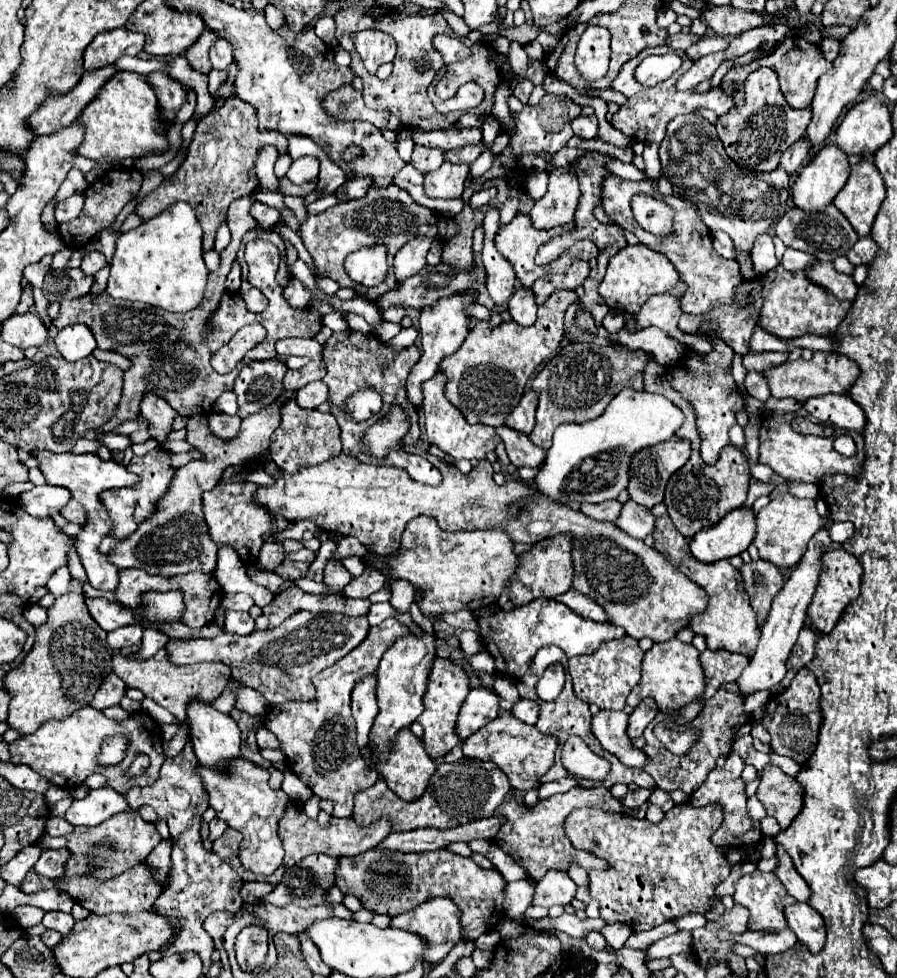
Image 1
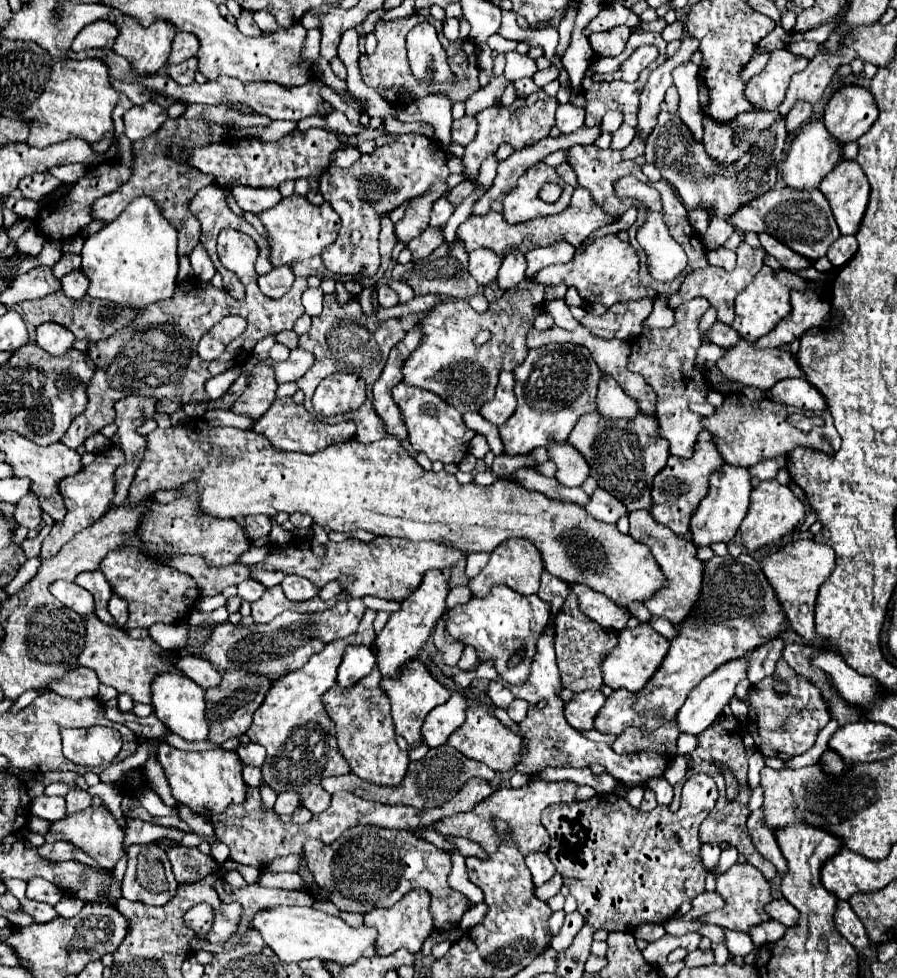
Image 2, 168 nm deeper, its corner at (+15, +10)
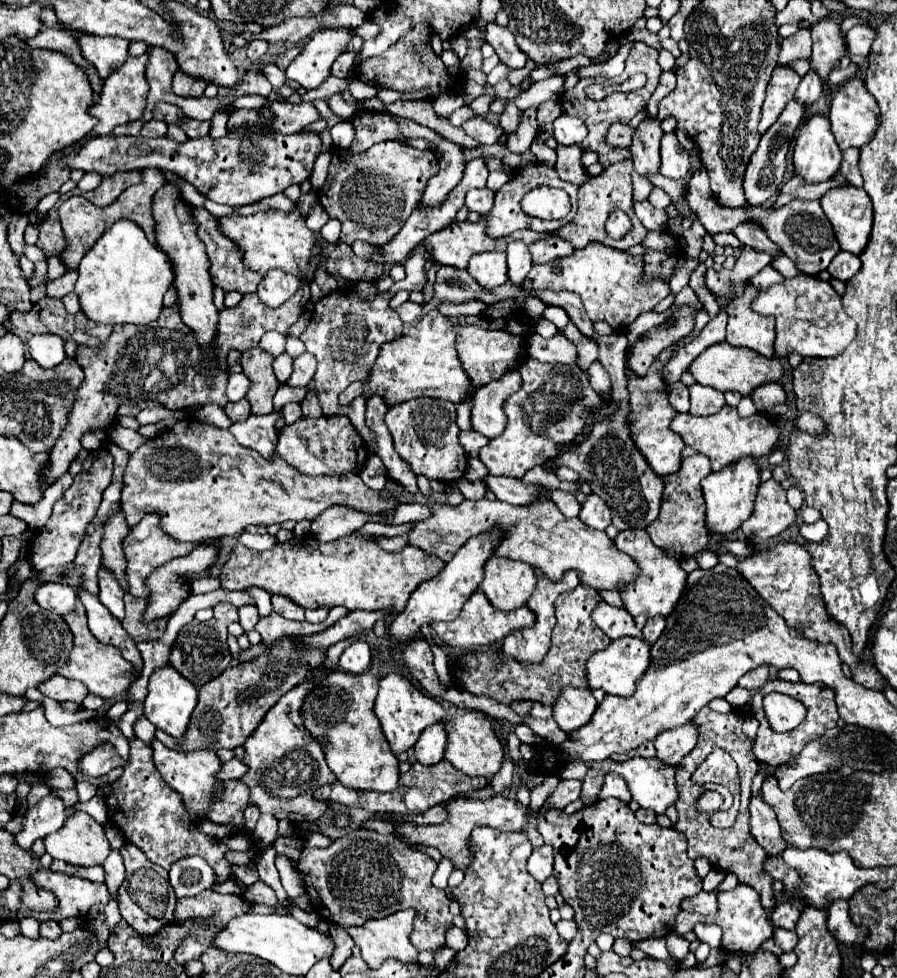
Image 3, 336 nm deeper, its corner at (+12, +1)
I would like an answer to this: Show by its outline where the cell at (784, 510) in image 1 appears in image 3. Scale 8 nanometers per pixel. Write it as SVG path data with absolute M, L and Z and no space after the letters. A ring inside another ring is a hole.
M768 479L760 483L754 511L740 529L748 541L766 541L788 529L794 519L796 511L788 505L786 491L776 479Z

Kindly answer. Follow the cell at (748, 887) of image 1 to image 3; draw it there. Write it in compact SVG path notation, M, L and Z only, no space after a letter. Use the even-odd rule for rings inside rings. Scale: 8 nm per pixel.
M736 885L732 891L720 891L718 893L718 913L712 917L700 917L700 919L692 919L694 915L690 911L680 911L676 917L676 933L682 935L686 931L692 931L692 927L696 923L716 923L722 927L722 949L728 953L752 953L756 951L766 939L772 937L774 927L768 921L766 911L760 905L760 897L756 895L756 891L752 891L752 887L744 887L744 885Z

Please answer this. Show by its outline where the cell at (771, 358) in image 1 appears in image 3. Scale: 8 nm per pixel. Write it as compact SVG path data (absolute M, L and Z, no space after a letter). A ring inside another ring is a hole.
M796 275L782 283L770 285L752 301L752 311L764 317L776 317L776 357L786 357L794 351L802 357L832 357L840 355L856 337L856 323L844 315L840 295L828 281L818 277Z

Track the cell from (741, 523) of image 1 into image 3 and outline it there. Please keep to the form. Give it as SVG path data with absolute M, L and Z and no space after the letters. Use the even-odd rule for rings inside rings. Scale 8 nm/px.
M752 457L738 459L736 463L730 463L722 471L710 473L708 477L702 479L702 491L706 499L706 525L712 533L732 533L736 531L742 521L746 521L752 513L754 507L754 497L760 485L760 467L758 461Z

